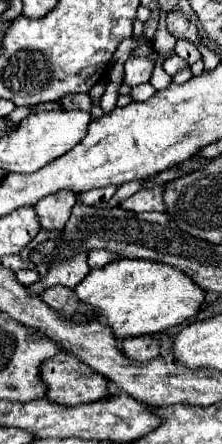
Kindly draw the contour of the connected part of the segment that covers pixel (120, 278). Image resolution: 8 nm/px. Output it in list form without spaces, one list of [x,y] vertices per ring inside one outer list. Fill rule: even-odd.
[[[115,260],[105,268],[95,268],[77,286],[81,302],[99,308],[97,320],[109,324],[117,338],[153,334],[173,328],[193,318],[203,302],[205,294],[185,272],[167,264],[155,264],[153,260]]]

